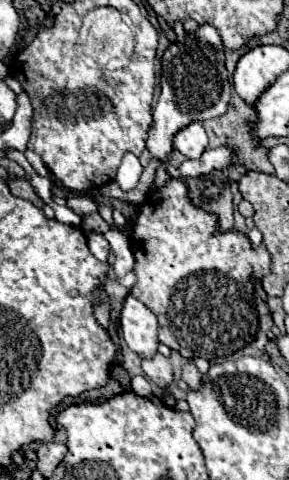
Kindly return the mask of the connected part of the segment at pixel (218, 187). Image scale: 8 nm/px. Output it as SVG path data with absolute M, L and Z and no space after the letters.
M210 171L200 177L188 177L184 181L188 185L188 197L192 197L192 205L200 205L200 209L208 209L208 213L216 213L220 221L220 233L232 229L232 193L230 181L222 171Z

